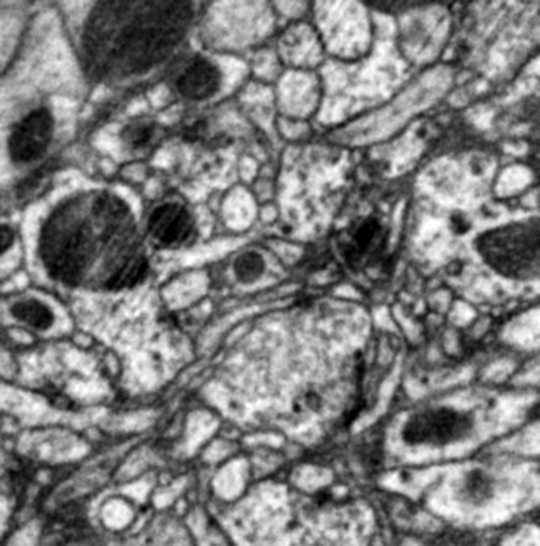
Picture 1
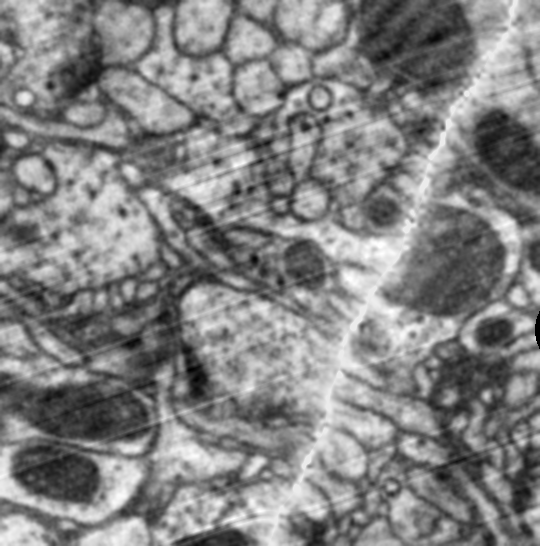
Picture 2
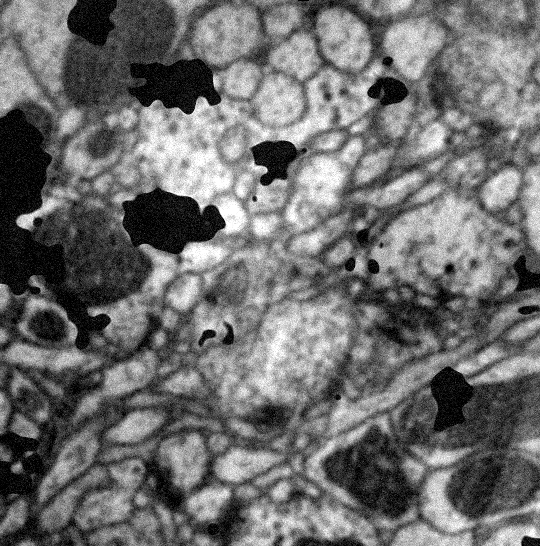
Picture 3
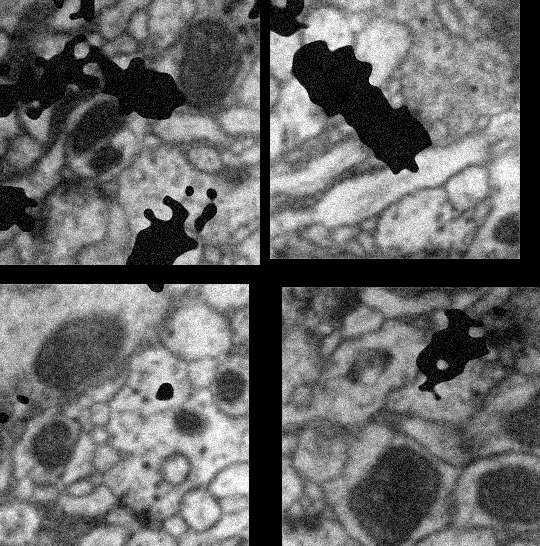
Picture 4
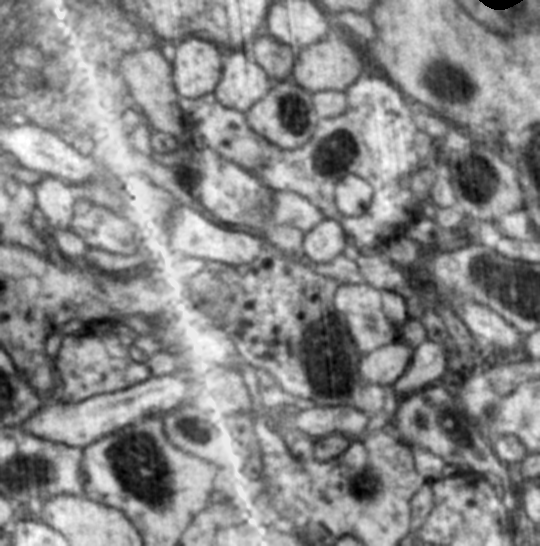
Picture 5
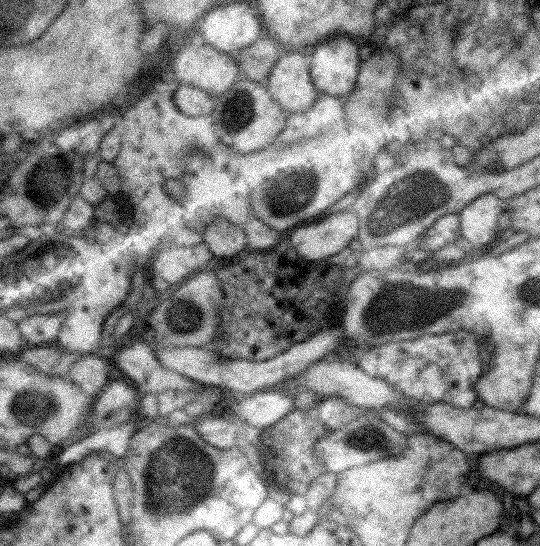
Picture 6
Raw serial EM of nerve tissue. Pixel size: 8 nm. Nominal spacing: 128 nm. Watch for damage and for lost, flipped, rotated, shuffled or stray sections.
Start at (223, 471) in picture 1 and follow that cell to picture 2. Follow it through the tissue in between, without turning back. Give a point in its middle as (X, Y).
(308, 501)

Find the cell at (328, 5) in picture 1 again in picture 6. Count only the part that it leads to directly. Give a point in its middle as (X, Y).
(336, 68)

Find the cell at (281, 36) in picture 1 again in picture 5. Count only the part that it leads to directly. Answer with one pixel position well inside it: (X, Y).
(241, 84)

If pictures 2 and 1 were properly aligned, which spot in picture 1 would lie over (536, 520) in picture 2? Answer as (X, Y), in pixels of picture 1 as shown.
(0, 510)

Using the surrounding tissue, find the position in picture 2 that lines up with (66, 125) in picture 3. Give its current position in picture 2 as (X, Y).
(466, 134)

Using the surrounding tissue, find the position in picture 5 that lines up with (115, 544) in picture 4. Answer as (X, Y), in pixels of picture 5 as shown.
(405, 270)

